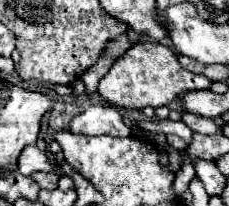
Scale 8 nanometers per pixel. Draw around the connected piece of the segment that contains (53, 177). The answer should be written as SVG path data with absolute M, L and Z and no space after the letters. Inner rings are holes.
M33 172L31 176L43 190L55 190L57 188L59 176L55 172Z

